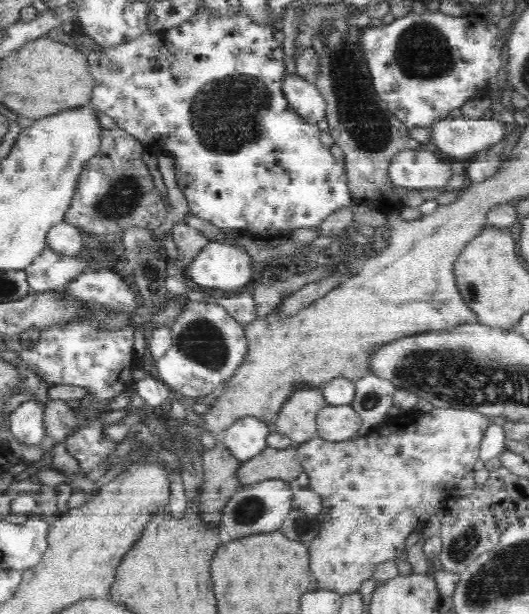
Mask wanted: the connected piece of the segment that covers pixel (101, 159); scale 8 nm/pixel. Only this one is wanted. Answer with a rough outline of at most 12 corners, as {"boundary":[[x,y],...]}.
{"boundary":[[103,129],[64,222],[122,246],[168,210],[138,140]]}

